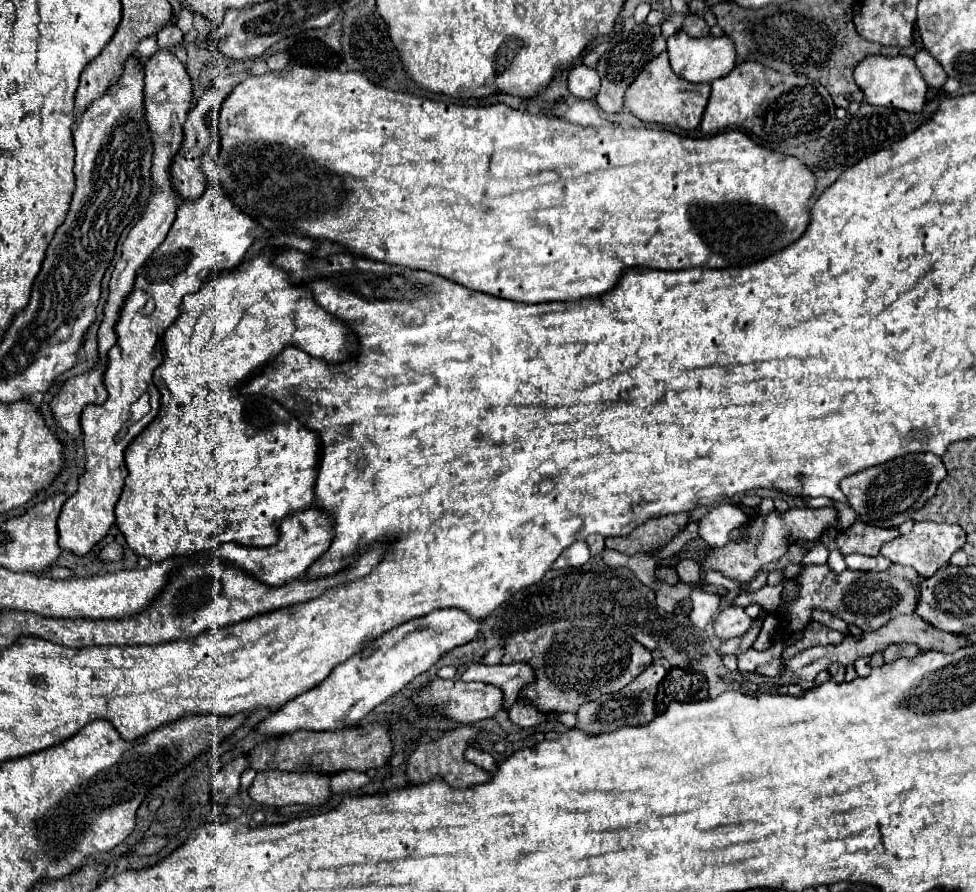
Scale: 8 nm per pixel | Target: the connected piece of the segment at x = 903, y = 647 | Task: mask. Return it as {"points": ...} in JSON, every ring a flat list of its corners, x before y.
{"points":[[893,644,893,646,887,646,883,656,885,656,885,662,891,664,899,658,913,658,917,656,921,650,915,646,915,644]]}

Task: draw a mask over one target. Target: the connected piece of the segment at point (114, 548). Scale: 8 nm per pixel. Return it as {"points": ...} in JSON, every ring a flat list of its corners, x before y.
{"points":[[111,542,111,544,107,544,101,552,99,552,99,556,97,556,101,562,113,562,113,560,121,560,123,558,123,546,121,544,117,544,117,542]]}

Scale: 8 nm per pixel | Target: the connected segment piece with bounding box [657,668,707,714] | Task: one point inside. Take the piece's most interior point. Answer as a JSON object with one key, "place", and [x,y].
{"place":[679,685]}

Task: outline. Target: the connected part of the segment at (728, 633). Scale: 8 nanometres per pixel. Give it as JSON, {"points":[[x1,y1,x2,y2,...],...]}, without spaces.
{"points":[[729,606,721,610,717,620,713,622,713,630,719,640,731,640,731,638,741,638,751,628,751,624,753,620,745,614,741,606]]}

